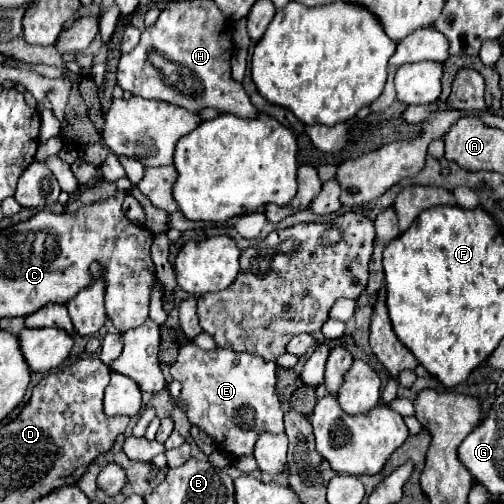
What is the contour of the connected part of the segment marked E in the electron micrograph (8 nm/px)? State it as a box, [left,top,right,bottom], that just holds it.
[170,344,284,458]

